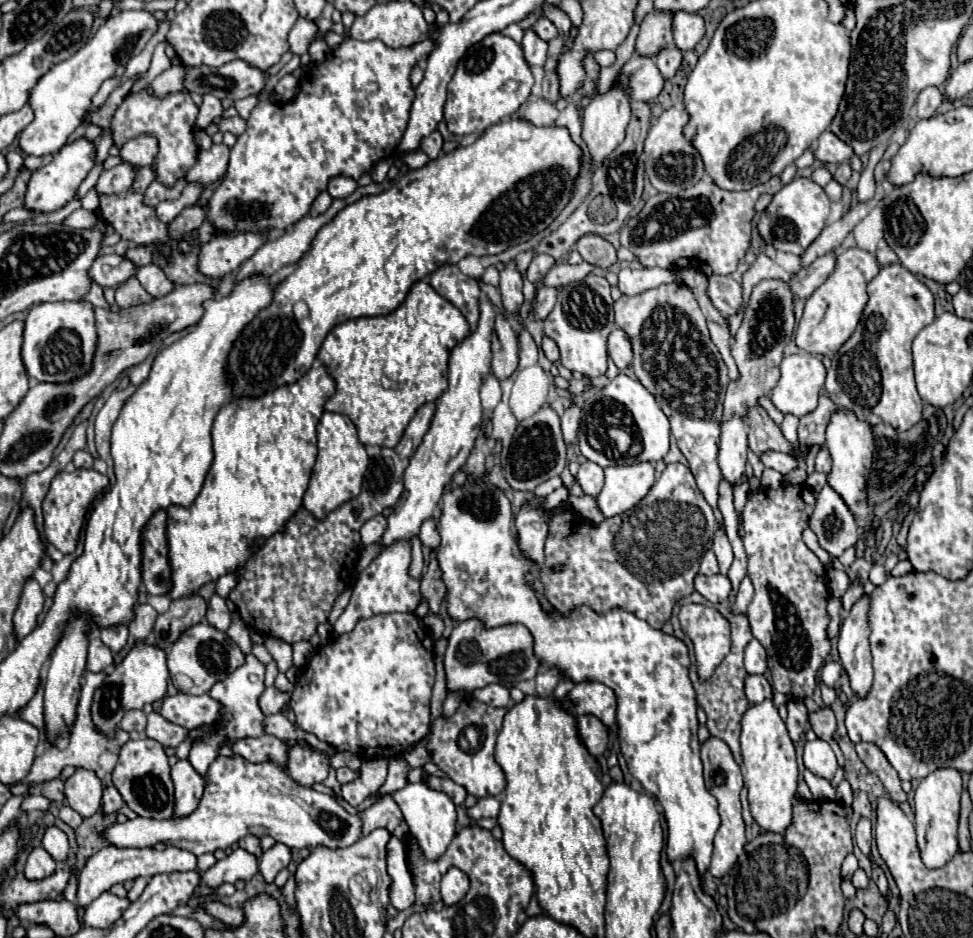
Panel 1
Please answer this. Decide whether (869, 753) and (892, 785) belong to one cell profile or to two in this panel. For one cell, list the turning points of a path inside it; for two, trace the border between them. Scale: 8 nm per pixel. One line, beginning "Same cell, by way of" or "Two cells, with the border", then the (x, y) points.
Same cell, by way of (879, 768)

